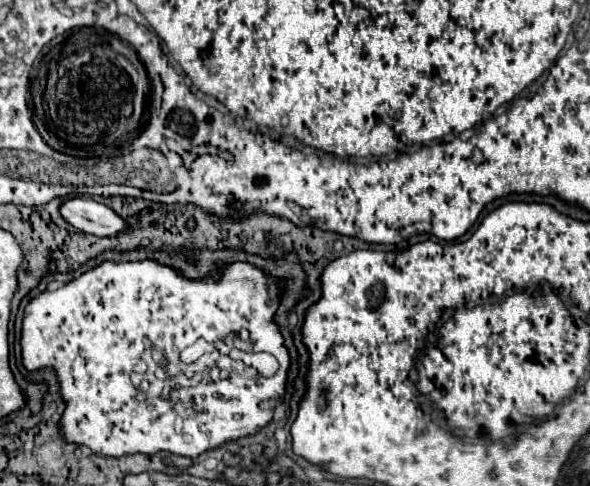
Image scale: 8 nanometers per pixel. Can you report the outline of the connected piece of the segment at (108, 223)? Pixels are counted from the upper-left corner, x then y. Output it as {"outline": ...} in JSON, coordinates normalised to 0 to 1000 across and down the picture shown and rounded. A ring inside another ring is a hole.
{"outline":[[[120,405],[100,426],[100,438],[124,467],[164,488],[188,488],[215,471],[212,455],[192,430],[154,405]]]}

